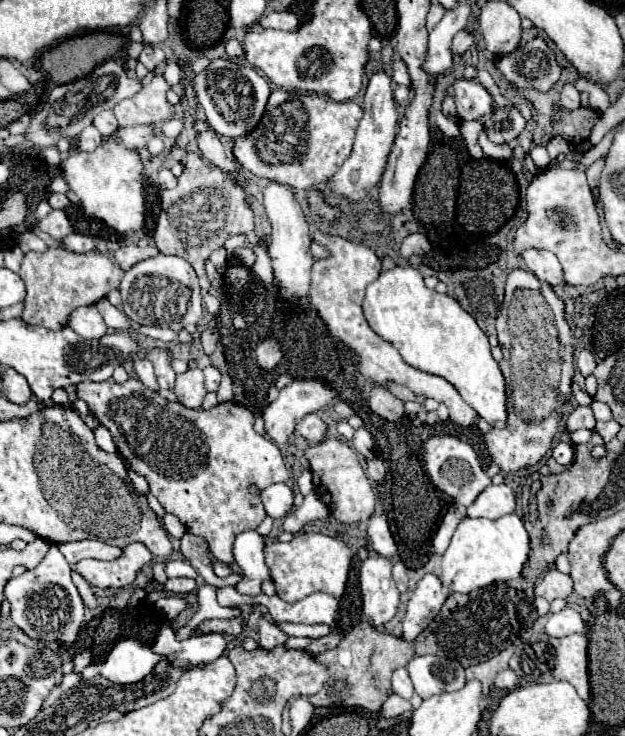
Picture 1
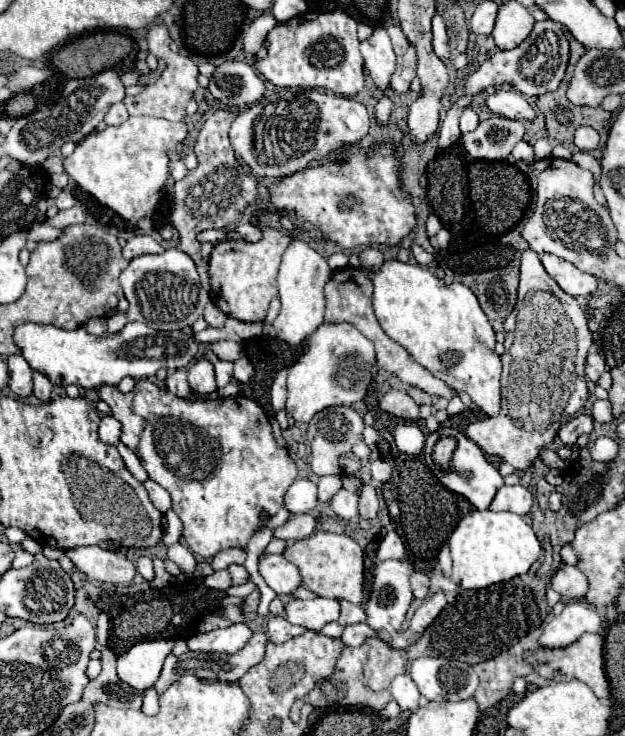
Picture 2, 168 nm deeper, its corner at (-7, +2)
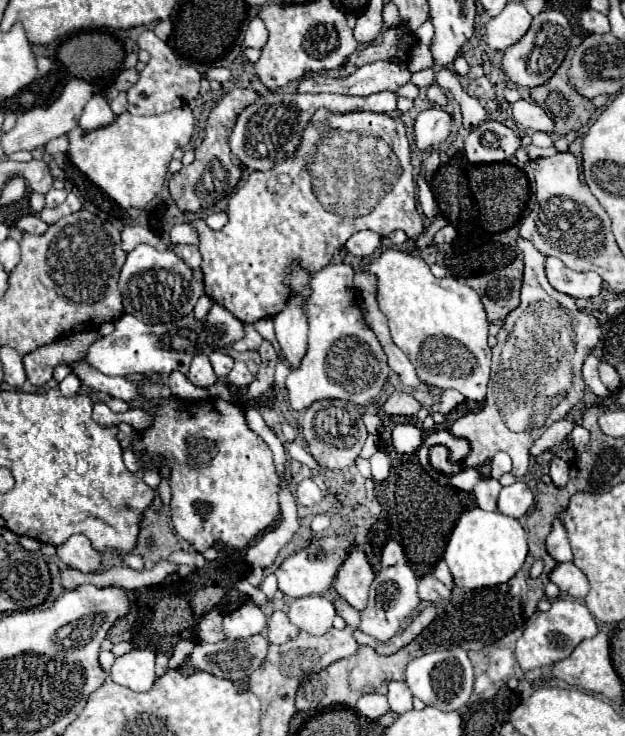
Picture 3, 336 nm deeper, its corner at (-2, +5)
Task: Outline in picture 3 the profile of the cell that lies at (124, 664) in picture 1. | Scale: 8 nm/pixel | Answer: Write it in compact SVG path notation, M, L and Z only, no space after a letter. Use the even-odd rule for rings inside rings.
M148 648L132 650L132 652L116 658L110 676L116 684L126 686L134 692L148 692L156 680L154 658L156 658L156 654Z

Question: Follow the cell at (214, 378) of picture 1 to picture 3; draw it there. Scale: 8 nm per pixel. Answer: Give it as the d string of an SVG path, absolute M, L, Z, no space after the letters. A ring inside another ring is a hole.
M212 352L210 354L210 362L212 362L212 368L214 368L214 372L218 374L218 376L228 376L228 372L232 370L232 366L234 366L234 360L228 356L228 354L224 354L224 352Z

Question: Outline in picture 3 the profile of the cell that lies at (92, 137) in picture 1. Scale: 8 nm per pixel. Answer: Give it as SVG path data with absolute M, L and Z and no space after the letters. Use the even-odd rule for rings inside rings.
M92 96L80 114L78 126L88 132L88 130L104 128L114 120L116 120L116 114L112 112L108 100L104 100L104 96Z

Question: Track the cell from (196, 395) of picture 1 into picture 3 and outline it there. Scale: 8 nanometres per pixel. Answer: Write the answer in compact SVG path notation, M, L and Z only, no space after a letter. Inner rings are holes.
M198 354L198 356L192 360L190 372L188 372L188 380L190 380L194 386L200 386L200 388L212 386L212 384L218 380L218 376L216 376L214 370L212 370L212 364L210 364L208 356Z

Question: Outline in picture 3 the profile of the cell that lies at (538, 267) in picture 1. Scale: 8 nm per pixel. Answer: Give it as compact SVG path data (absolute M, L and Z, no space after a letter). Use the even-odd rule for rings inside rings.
M546 258L546 274L558 292L572 298L594 298L602 292L602 278L596 272L574 272L558 258Z

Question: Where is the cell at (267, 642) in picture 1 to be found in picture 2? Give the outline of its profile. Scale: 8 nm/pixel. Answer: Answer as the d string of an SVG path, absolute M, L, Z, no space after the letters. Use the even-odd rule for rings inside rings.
M271 617L267 623L267 637L273 643L285 643L297 635L303 635L307 629L299 625L291 625L285 617Z

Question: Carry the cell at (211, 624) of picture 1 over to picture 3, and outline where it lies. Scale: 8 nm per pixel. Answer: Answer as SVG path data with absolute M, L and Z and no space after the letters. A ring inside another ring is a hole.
M210 610L200 618L198 636L202 642L220 642L226 638L226 634L222 632L222 616L216 610Z

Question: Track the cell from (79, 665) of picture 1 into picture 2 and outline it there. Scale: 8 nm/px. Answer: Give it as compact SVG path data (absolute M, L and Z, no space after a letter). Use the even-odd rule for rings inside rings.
M100 613L96 625L96 637L97 642L100 645L106 645L109 637L109 630L111 624L109 623L109 617L105 613Z

